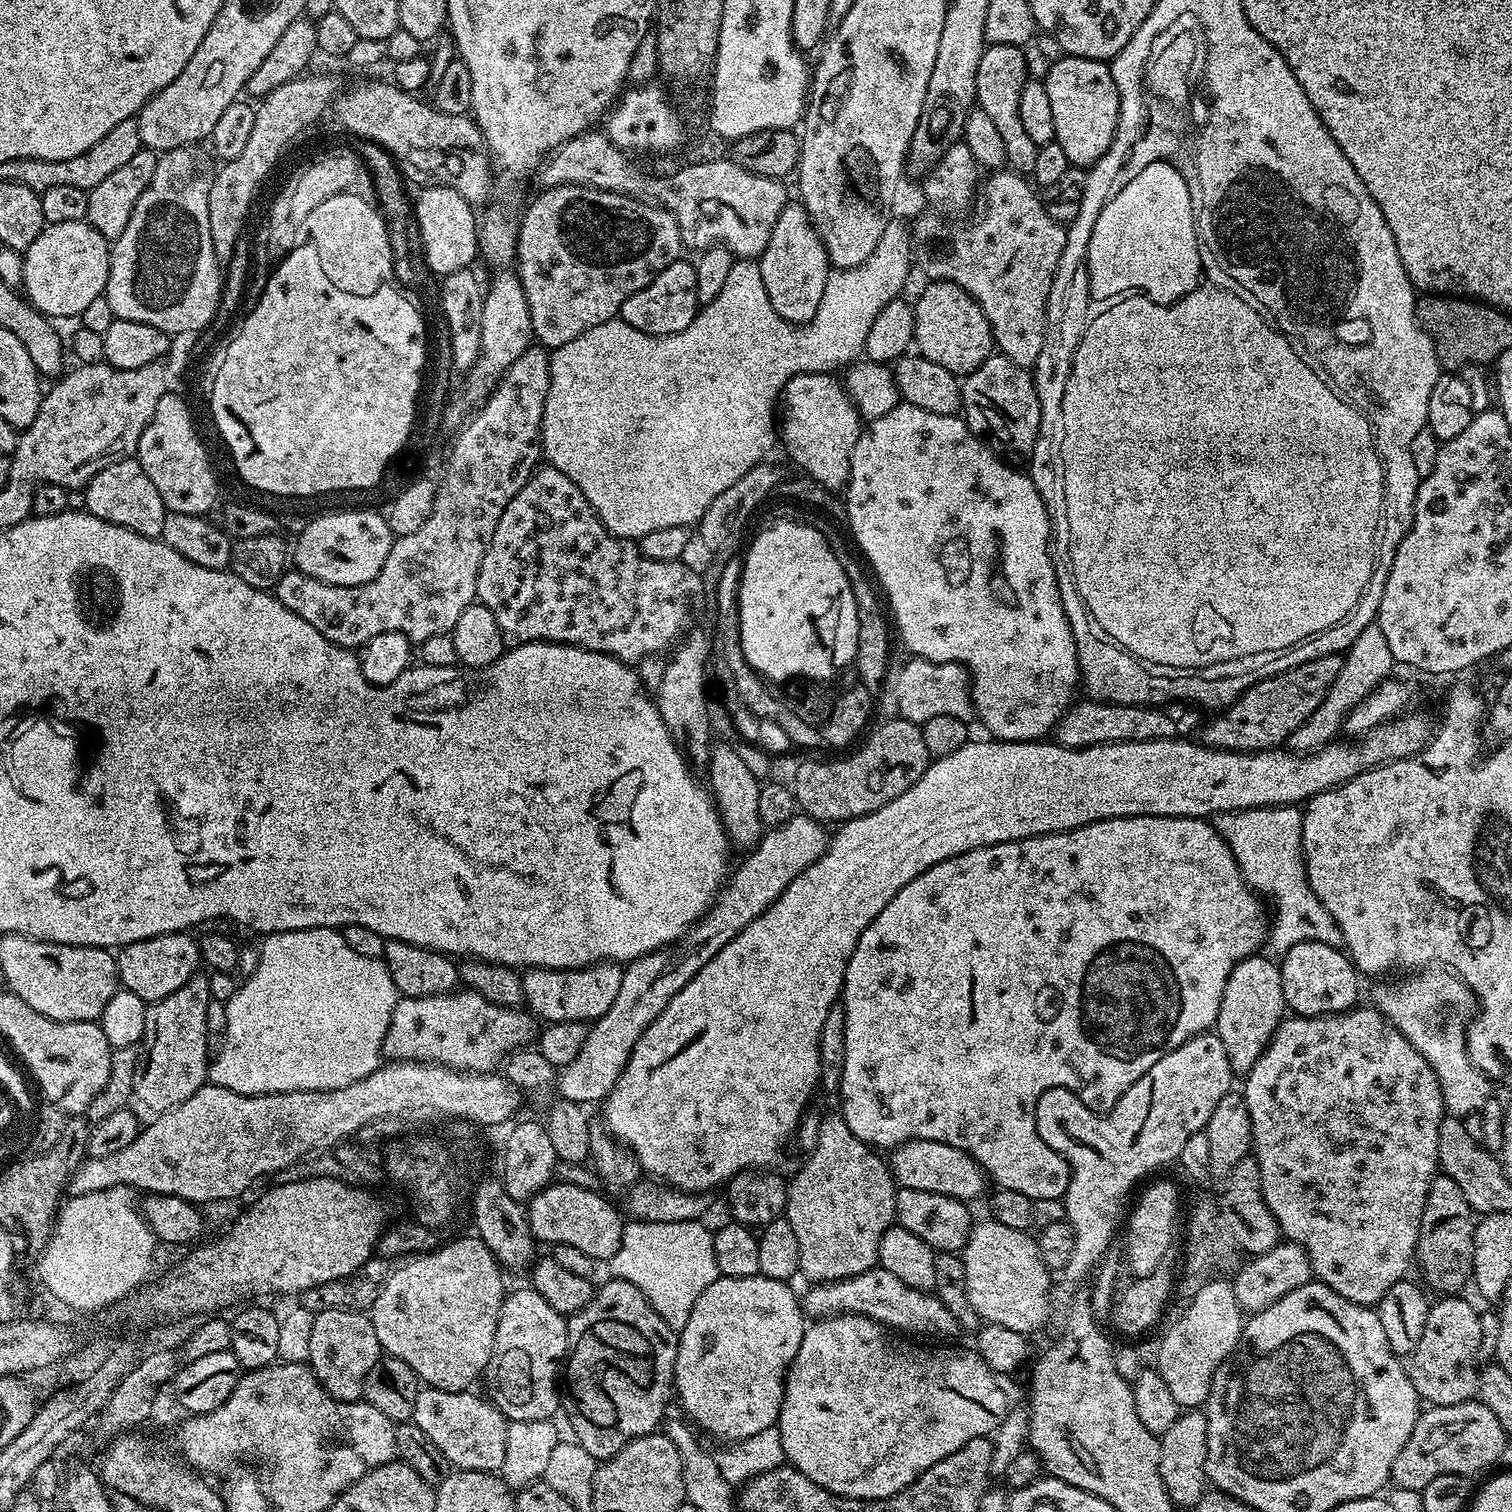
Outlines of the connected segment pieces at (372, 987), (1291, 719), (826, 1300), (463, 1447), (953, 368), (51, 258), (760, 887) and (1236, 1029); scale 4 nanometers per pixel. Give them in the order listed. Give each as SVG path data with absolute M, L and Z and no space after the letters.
M307 928L306 930L290 930L274 932L263 937L264 945L260 948L260 957L256 960L256 969L248 976L248 981L241 983L233 996L228 999L226 1010L226 1034L219 1045L220 1053L215 1053L208 1066L207 1083L217 1084L226 1090L234 1090L243 1096L271 1096L274 1092L329 1092L350 1086L362 1078L366 1078L382 1063L384 1039L394 1014L394 1006L398 993L394 986L394 978L390 978L390 970L383 959L362 958L355 950L346 946L343 931L335 928Z
M1343 655L1319 656L1310 662L1302 662L1294 669L1258 681L1223 711L1213 715L1216 717L1209 724L1207 721L1203 725L1203 743L1210 748L1231 752L1265 752L1287 745L1290 734L1294 734L1294 730L1298 730L1298 726L1302 726L1314 710L1318 710L1318 702L1326 698L1326 690L1330 690L1343 665Z
M874 1267L858 1274L854 1278L835 1280L832 1284L812 1284L808 1293L803 1293L802 1307L805 1317L823 1318L840 1316L844 1312L853 1312L876 1320L900 1334L921 1332L924 1336L952 1336L958 1332L954 1314L942 1306L942 1302L932 1292L914 1290L906 1282L894 1278L890 1270Z
M421 1387L416 1394L414 1402L414 1414L411 1423L422 1426L422 1431L442 1454L452 1464L453 1469L466 1472L491 1472L499 1473L503 1466L503 1459L506 1455L506 1436L509 1421L496 1409L496 1405L484 1400L480 1396L475 1396L475 1391L465 1390L463 1392L447 1392L441 1388Z
M934 280L927 286L929 288L914 300L915 347L919 355L942 366L942 370L950 370L956 377L963 378L978 370L978 366L982 366L982 362L993 355L994 341L990 322L986 314L982 314L980 303L966 294L962 286L949 280Z
M85 221L47 225L22 255L23 295L28 303L49 318L79 317L94 298L104 294L110 274L110 241Z
M793 814L786 822L769 827L760 837L760 843L755 845L745 855L749 856L737 866L736 873L733 876L731 873L727 877L724 887L712 901L708 913L698 923L693 924L682 939L668 945L667 948L659 948L642 958L629 960L623 965L622 987L618 989L618 995L614 998L614 1006L610 1006L610 1010L606 1010L606 1014L602 1014L602 1018L591 1025L586 1042L582 1044L582 1050L578 1050L578 1058L574 1058L574 1062L570 1062L565 1068L559 1069L559 1095L563 1099L585 1106L592 1106L595 1100L597 1102L607 1100L626 1062L630 1062L630 1054L638 1038L642 1038L642 1034L646 1034L648 1027L660 1017L662 1010L670 1006L670 998L674 998L674 994L678 994L678 990L682 990L686 982L690 982L690 978L694 978L694 974L698 974L698 970L702 970L702 966L706 966L706 962L710 962L710 958L714 958L714 954L718 954L718 950L726 946L726 942L742 934L742 930L750 926L754 918L762 915L779 898L782 890L786 890L786 886L790 886L790 882L794 882L794 878L798 878L802 870L806 870L806 866L818 862L820 855L828 849L830 839L829 833L824 833L824 828L825 825L821 821L813 820L812 817L803 814Z
M1263 954L1247 956L1238 962L1226 982L1226 990L1222 990L1222 1002L1214 1025L1216 1036L1222 1046L1226 1046L1226 1058L1230 1058L1233 1073L1246 1074L1250 1071L1285 1016L1279 963L1275 959L1267 960Z

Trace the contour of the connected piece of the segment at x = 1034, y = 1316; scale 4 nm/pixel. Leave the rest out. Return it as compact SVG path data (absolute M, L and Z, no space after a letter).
M985 1218L981 1224L980 1221L973 1223L962 1255L966 1266L966 1294L970 1298L970 1306L974 1306L981 1321L1025 1334L1033 1334L1043 1326L1052 1308L1053 1273L1042 1262L1035 1235L1013 1230L1010 1226L1002 1226L1002 1222Z

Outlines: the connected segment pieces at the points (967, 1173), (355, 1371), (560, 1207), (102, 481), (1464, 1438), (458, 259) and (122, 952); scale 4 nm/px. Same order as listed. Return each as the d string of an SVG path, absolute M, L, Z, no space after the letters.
M907 1140L891 1149L892 1178L901 1188L922 1190L930 1194L946 1194L965 1202L973 1202L984 1192L986 1173L970 1154L958 1150L958 1146L946 1146L946 1142Z
M330 1309L314 1315L307 1363L312 1373L336 1400L359 1400L364 1395L366 1378L380 1361L382 1349L374 1334L371 1315L350 1309Z
M553 1182L539 1196L527 1201L526 1213L532 1235L537 1241L545 1240L548 1246L558 1244L578 1246L578 1250L582 1250L582 1254L586 1254L593 1262L600 1262L600 1260L608 1262L614 1254L618 1254L618 1246L622 1242L626 1223L625 1217L620 1217L619 1210L606 1197L599 1196L588 1188L579 1188L576 1184Z
M129 458L106 466L106 470L94 474L83 491L86 510L90 515L102 518L102 522L110 522L114 526L126 526L126 530L134 530L134 534L139 536L160 539L164 519L169 511L164 507L162 494L158 494L158 489L154 487L154 482L150 482L146 470L142 470L139 460Z
M1473 1398L1454 1406L1429 1407L1421 1411L1410 1438L1406 1438L1406 1446L1402 1446L1398 1458L1394 1458L1391 1483L1395 1487L1421 1493L1427 1484L1434 1482L1434 1478L1438 1478L1438 1474L1475 1477L1475 1472L1480 1472L1501 1459L1505 1453L1505 1441L1506 1434L1502 1426L1498 1426L1498 1418L1494 1418L1494 1414L1486 1410L1486 1406L1481 1404L1479 1399Z
M433 183L432 188L424 188L414 200L414 211L420 240L424 243L424 260L428 263L433 277L443 278L454 274L454 270L469 267L478 256L478 219L473 205L468 203L458 190L445 184Z
M171 932L155 936L142 942L127 944L119 949L116 965L122 988L133 991L138 998L145 1002L155 1002L174 994L190 977L197 975L201 967L200 945L195 939L191 940L188 932Z

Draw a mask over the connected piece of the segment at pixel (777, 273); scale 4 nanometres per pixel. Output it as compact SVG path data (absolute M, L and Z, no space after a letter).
M790 202L782 214L778 214L770 242L766 242L766 250L758 257L758 263L770 306L783 320L799 326L808 324L816 317L818 302L822 302L822 294L826 290L830 265L824 242L803 204Z

